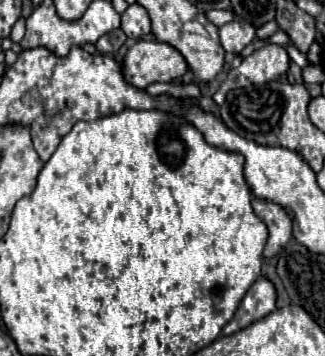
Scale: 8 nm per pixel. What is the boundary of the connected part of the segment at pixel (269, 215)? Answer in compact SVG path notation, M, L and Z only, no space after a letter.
M252 199L252 209L254 209L256 217L260 217L264 221L264 225L268 227L268 241L264 247L264 257L278 255L278 251L292 239L290 217L286 215L286 211L280 205L258 201L258 199Z

